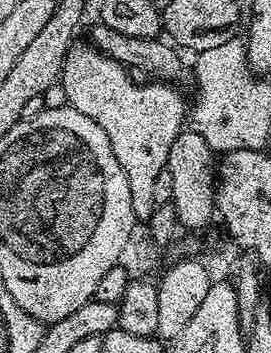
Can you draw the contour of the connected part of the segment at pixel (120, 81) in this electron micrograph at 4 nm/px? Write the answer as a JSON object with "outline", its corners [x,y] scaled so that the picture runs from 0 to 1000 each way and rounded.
{"outline":[[[339,125],[258,130],[218,229],[247,261],[255,300],[351,340],[395,374],[410,431],[424,431],[424,453],[439,453],[439,476],[469,499],[469,533],[483,533],[494,620],[546,632],[579,586],[572,510],[620,473],[631,408],[675,365],[668,343],[690,334],[690,289],[683,300],[679,283],[624,246],[635,241],[491,235],[450,178],[410,170]]]}

